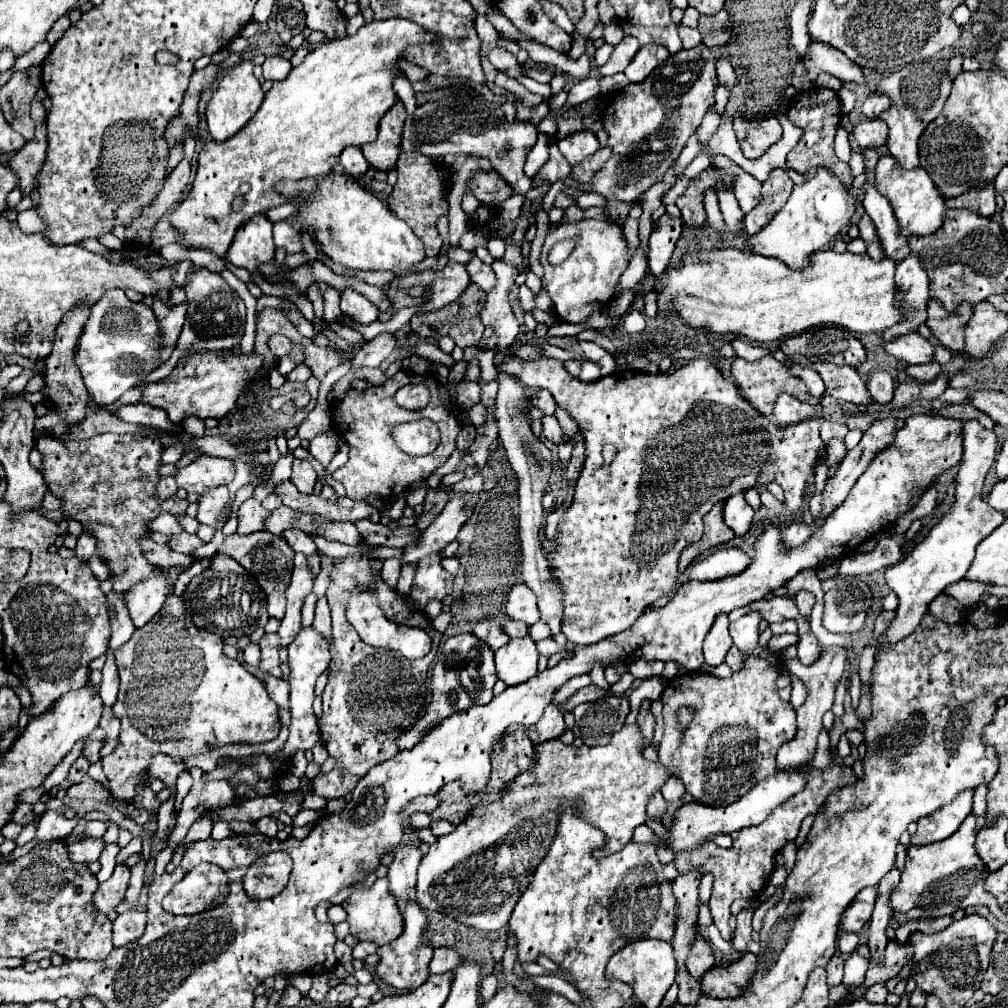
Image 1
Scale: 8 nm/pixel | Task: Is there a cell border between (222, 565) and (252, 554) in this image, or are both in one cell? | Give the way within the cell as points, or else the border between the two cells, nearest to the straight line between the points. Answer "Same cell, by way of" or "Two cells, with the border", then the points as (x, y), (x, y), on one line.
Two cells, with the border (219, 552), (238, 561), (247, 572), (250, 572), (255, 577), (262, 591), (267, 595), (267, 610), (271, 618)

